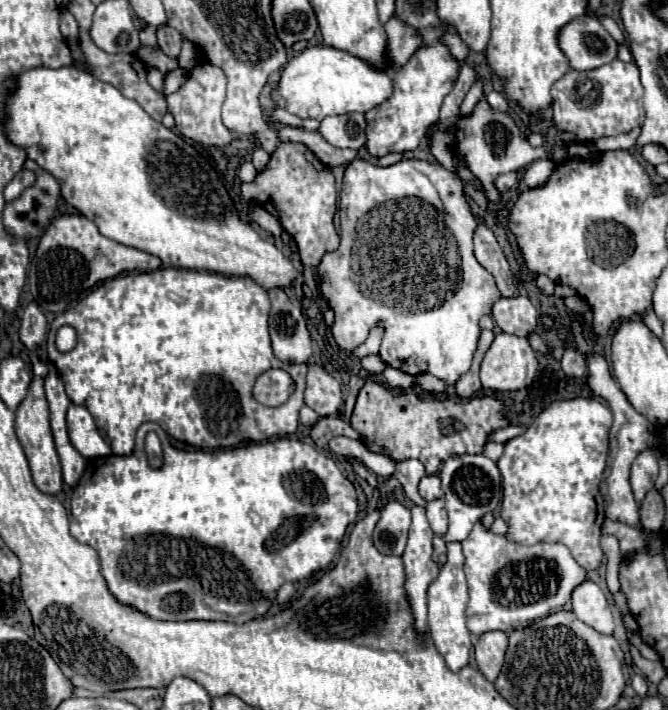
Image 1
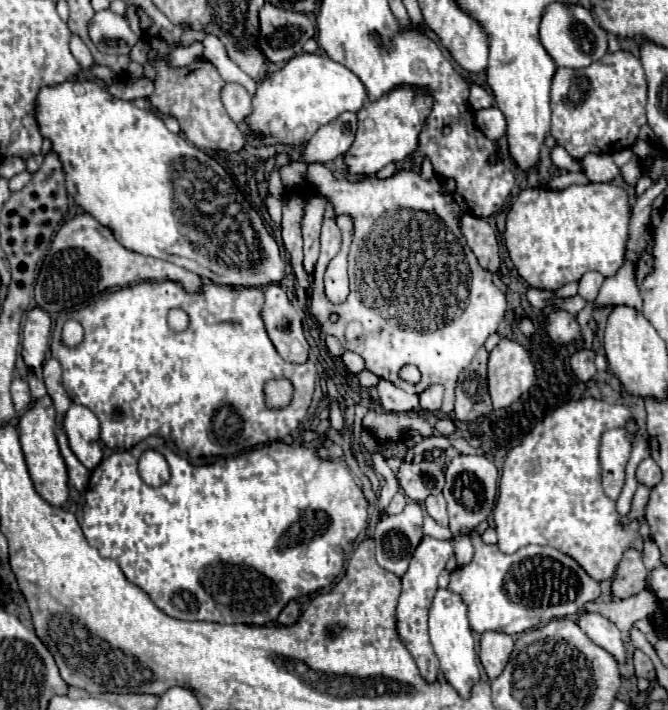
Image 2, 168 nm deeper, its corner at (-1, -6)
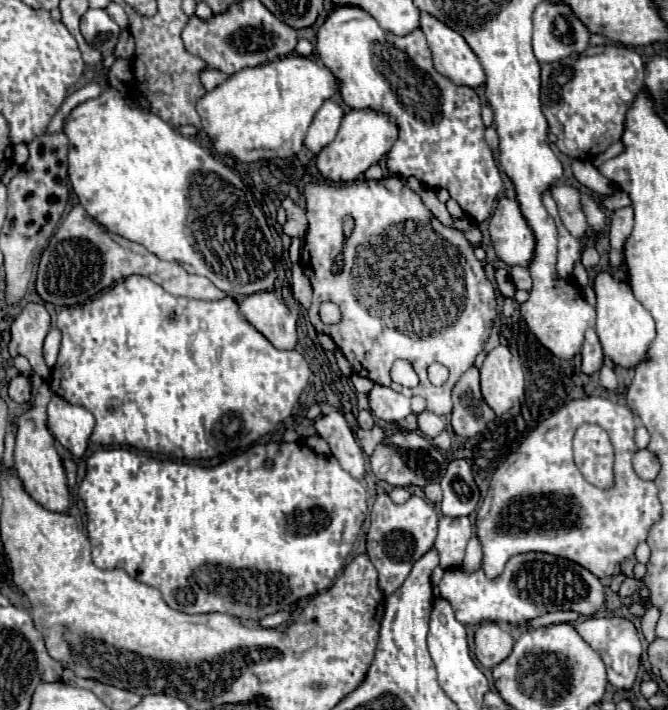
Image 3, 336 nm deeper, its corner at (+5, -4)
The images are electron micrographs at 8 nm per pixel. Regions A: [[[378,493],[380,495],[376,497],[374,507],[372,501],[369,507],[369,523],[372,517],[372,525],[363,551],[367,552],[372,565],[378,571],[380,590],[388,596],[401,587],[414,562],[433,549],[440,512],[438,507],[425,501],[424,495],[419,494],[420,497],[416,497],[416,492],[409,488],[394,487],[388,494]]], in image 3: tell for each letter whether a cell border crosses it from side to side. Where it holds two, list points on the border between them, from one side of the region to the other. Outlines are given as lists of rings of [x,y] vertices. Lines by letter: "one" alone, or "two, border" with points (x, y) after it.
A: two, border (413, 492), (404, 502), (400, 503), (394, 503), (387, 494)

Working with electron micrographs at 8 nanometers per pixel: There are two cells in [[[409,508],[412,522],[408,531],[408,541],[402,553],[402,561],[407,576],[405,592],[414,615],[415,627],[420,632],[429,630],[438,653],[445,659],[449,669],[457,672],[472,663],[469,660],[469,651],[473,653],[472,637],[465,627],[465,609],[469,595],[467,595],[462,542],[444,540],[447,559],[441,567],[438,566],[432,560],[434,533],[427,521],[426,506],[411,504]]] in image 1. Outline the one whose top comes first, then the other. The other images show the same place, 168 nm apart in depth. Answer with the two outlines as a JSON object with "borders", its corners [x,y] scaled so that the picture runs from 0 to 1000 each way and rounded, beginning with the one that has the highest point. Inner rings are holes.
{"borders":[[[[615,710],[612,715],[617,735],[611,748],[611,762],[602,779],[602,790],[609,811],[606,834],[609,834],[609,841],[612,842],[620,866],[621,883],[629,890],[635,890],[641,887],[639,828],[654,814],[657,797],[647,789],[647,783],[650,783],[650,769],[647,766],[650,751],[639,734],[638,713]]],[[[668,762],[668,790],[657,797],[654,814],[642,823],[639,828],[641,855],[641,887],[648,907],[656,920],[666,928],[668,937],[678,946],[705,935],[702,917],[708,920],[705,910],[707,897],[696,883],[696,858],[699,858],[699,818],[695,806],[696,783],[692,775],[692,763]]]]}

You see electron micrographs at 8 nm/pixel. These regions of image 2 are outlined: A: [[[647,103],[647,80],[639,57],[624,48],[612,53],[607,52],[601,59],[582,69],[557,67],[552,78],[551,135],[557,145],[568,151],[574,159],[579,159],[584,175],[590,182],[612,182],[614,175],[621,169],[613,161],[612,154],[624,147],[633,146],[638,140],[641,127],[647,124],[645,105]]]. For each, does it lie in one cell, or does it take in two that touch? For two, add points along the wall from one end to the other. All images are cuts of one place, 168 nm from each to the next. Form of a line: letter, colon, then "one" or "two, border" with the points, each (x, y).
A: two, border (611, 156), (606, 153), (588, 152), (580, 160)

